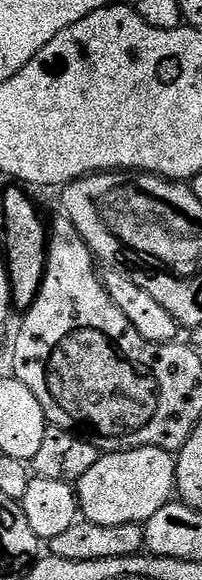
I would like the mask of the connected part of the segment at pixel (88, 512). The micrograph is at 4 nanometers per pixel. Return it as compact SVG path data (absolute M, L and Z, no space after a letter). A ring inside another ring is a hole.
M139 446L133 450L117 450L105 453L82 476L78 483L78 510L87 521L103 526L117 526L118 524L146 523L158 508L173 501L176 494L176 460L173 451L154 448L153 446Z

